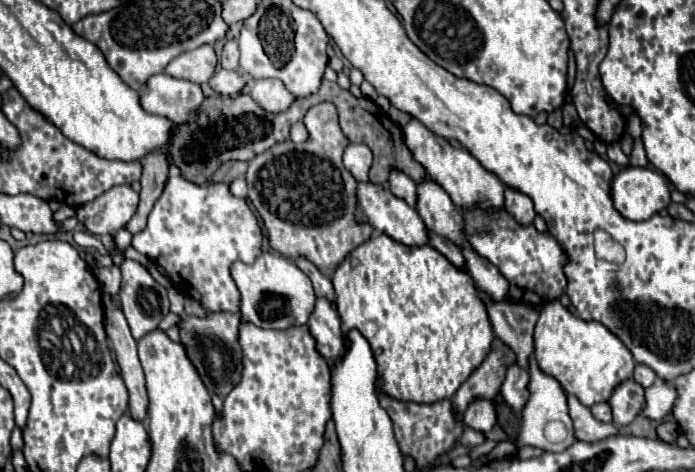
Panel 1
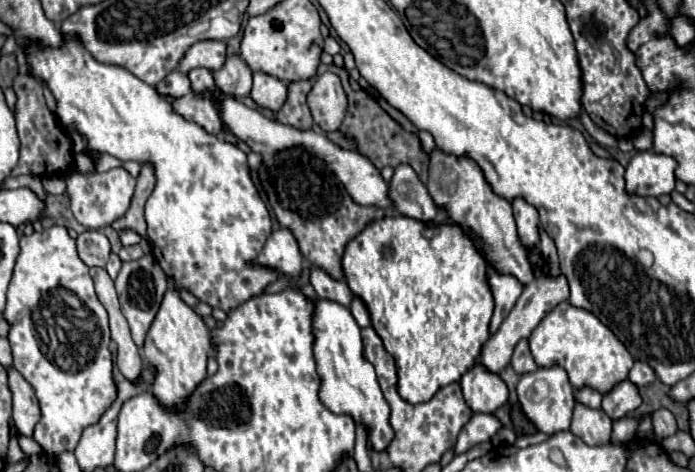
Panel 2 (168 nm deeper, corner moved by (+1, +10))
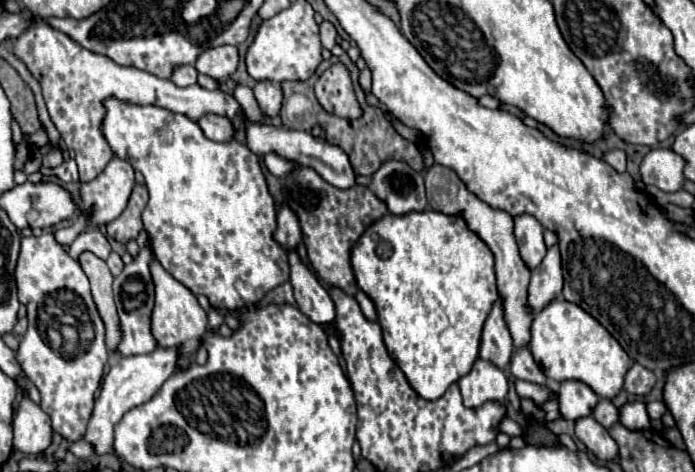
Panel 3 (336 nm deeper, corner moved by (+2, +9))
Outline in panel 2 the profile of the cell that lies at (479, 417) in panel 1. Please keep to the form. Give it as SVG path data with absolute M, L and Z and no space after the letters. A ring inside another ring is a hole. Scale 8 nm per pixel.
M479 365L471 367L461 377L461 389L465 403L473 413L495 413L509 395L501 377L487 373L487 369L479 369Z

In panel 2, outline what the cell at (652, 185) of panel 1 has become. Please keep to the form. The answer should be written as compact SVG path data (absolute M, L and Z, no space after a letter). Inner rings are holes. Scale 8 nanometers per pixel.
M639 151L625 169L625 183L629 195L659 197L675 189L677 161L653 151Z

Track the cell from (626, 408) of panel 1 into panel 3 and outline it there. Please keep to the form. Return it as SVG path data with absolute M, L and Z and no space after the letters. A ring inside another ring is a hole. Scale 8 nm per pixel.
M600 400L594 414L596 422L600 422L604 428L610 428L614 422L618 422L618 408L610 400Z

